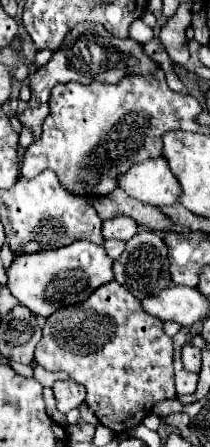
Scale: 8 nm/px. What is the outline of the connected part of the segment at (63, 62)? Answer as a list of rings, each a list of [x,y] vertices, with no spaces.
[[[77,24],[69,36],[65,36],[61,48],[53,54],[53,58],[39,68],[33,78],[29,80],[31,86],[31,100],[29,106],[37,108],[49,100],[49,94],[55,84],[65,84],[65,82],[81,82],[81,84],[91,84],[91,82],[109,82],[117,84],[125,76],[135,76],[135,74],[155,74],[161,66],[149,58],[143,50],[143,46],[131,38],[123,40],[119,36],[113,36],[113,54],[109,54],[111,46],[111,36],[103,32],[105,28],[95,26],[95,24]]]

